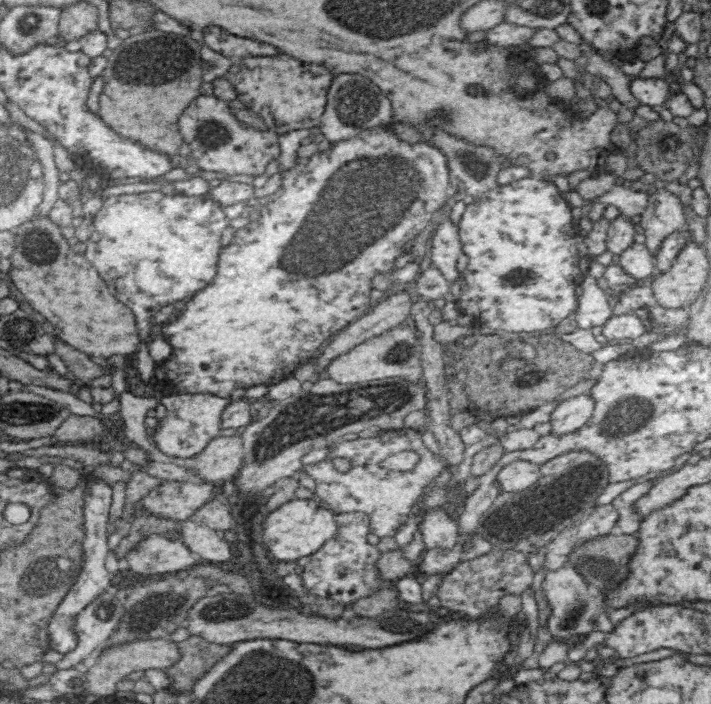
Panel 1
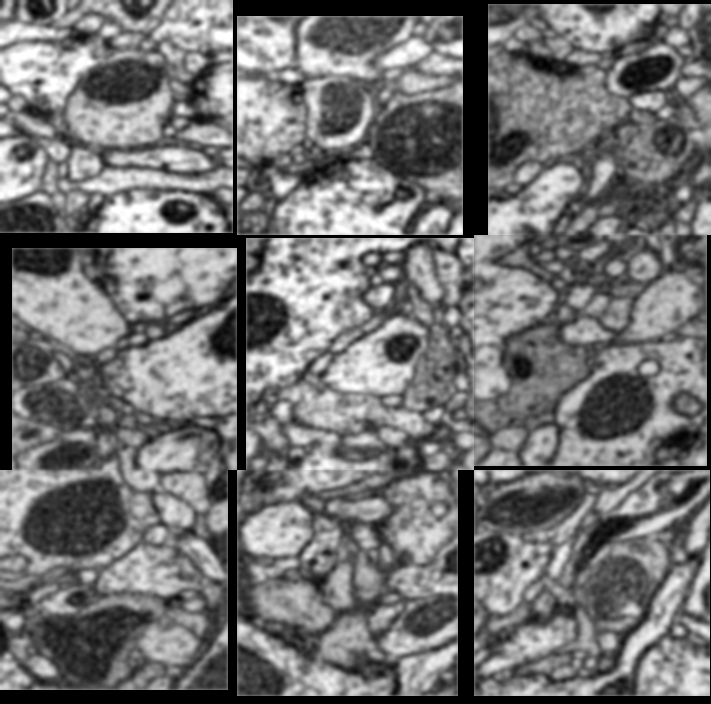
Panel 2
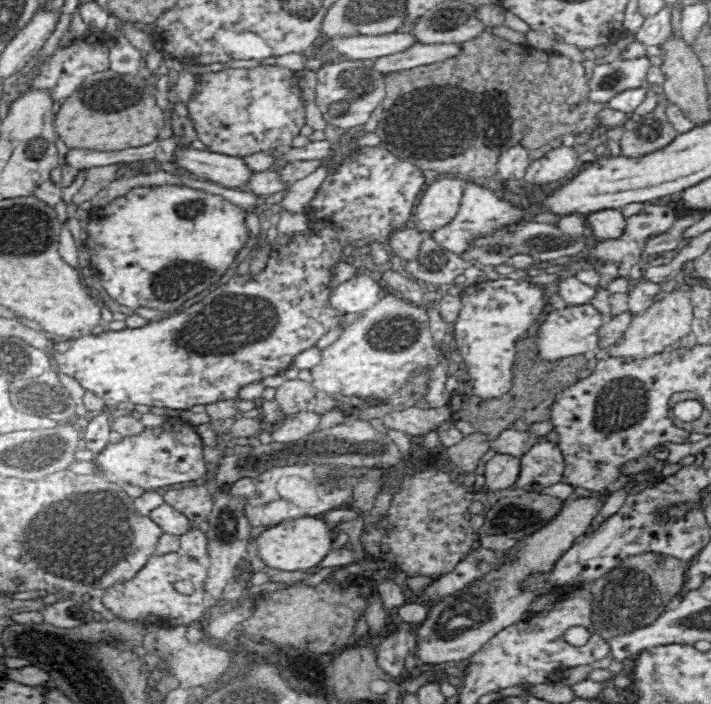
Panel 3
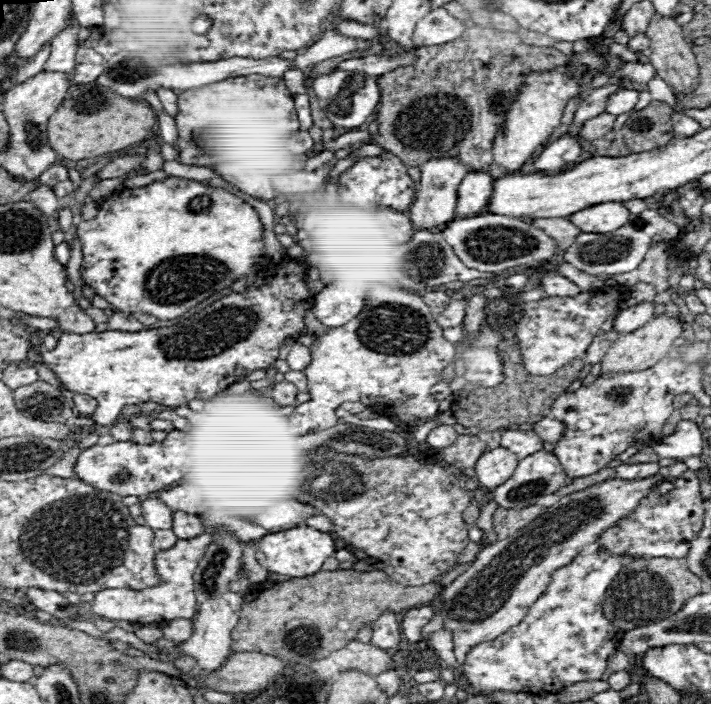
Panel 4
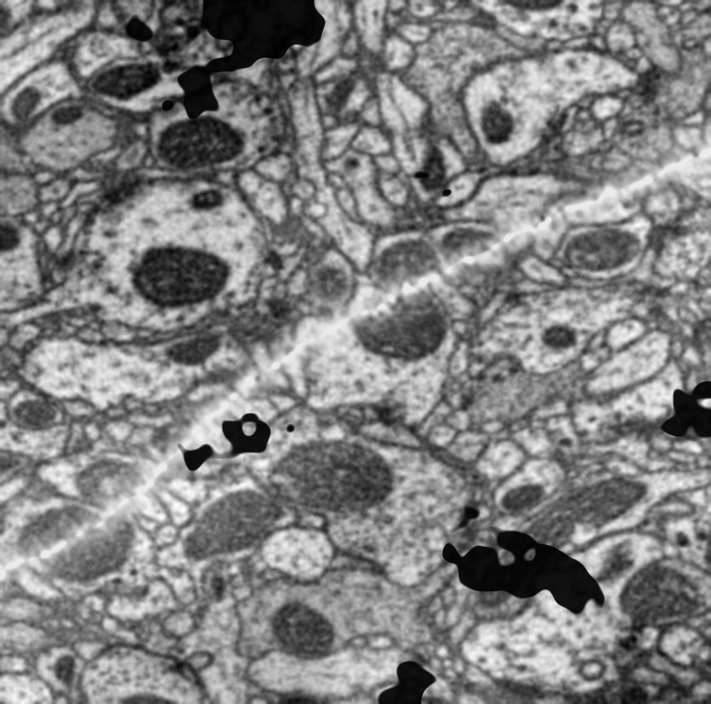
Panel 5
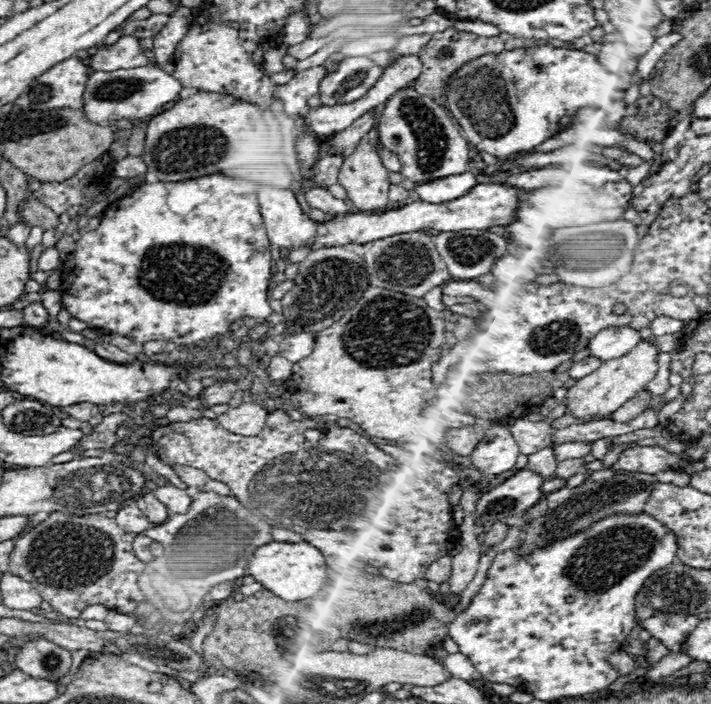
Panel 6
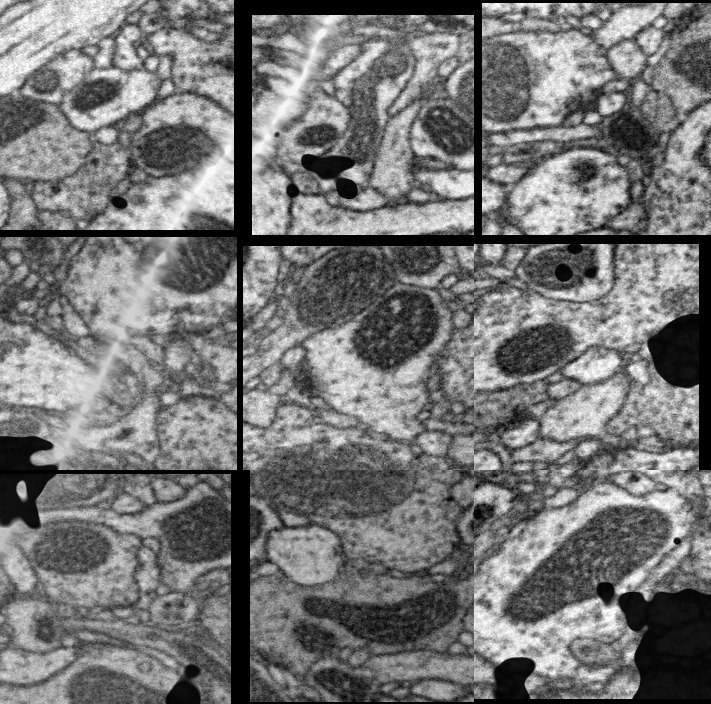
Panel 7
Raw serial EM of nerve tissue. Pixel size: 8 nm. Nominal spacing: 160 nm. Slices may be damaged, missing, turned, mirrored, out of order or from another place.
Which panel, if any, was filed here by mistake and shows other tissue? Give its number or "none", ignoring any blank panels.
none

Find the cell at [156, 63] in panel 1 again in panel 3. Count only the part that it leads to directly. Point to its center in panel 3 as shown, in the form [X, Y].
[109, 112]

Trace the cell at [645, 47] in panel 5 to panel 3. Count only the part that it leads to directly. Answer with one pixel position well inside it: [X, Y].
[685, 79]

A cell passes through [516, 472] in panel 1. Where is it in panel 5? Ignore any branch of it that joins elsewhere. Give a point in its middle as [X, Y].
[501, 458]

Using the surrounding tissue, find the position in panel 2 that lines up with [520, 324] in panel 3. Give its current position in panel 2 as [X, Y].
[515, 320]

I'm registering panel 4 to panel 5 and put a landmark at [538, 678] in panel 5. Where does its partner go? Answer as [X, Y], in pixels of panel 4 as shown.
[532, 682]

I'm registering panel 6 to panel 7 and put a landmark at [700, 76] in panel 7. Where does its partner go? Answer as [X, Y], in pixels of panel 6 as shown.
[692, 75]

